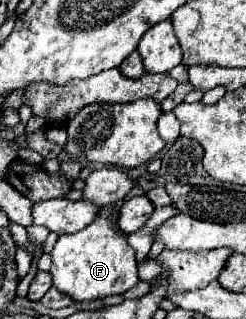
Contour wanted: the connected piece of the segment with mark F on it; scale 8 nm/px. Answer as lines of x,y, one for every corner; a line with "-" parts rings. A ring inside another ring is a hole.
103,205
95,221
89,223
85,229
71,235
59,235
51,251
51,277
57,289
71,295
75,301
89,301
115,293
125,293
139,281
135,249
131,249
127,233
115,225
117,219
119,217
111,213
111,205

